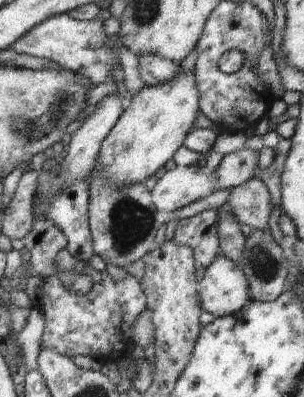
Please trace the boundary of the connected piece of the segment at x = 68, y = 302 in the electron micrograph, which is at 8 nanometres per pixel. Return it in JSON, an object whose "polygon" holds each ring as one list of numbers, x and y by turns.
{"polygon":[[66,249,57,253,54,262,61,271,71,270,79,272,80,275,88,274,92,285,89,292,78,295,67,292,67,288,55,275,43,279,41,294,34,301,34,306,41,309,44,314,44,333,41,339,40,352,41,349,51,349,64,357,73,358,79,354,79,356,91,356,91,358,103,363,117,362,119,358,124,358,125,352,133,344,132,324,137,320,141,310,145,310,145,306,147,306,142,284,131,275,125,281,115,283,107,272,95,271,87,261,80,261]]}

